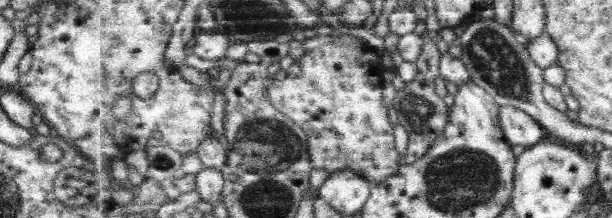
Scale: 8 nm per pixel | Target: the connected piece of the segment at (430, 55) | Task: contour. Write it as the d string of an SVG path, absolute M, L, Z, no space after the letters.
M435 40L426 42L420 59L416 63L416 74L412 81L405 83L402 89L398 89L395 93L395 99L392 104L397 110L398 122L405 128L408 135L407 154L404 157L405 164L415 163L418 159L428 154L436 138L442 137L445 127L449 124L449 115L451 112L451 102L447 98L442 98L437 93L437 79L441 76L440 65L442 55L436 47Z

